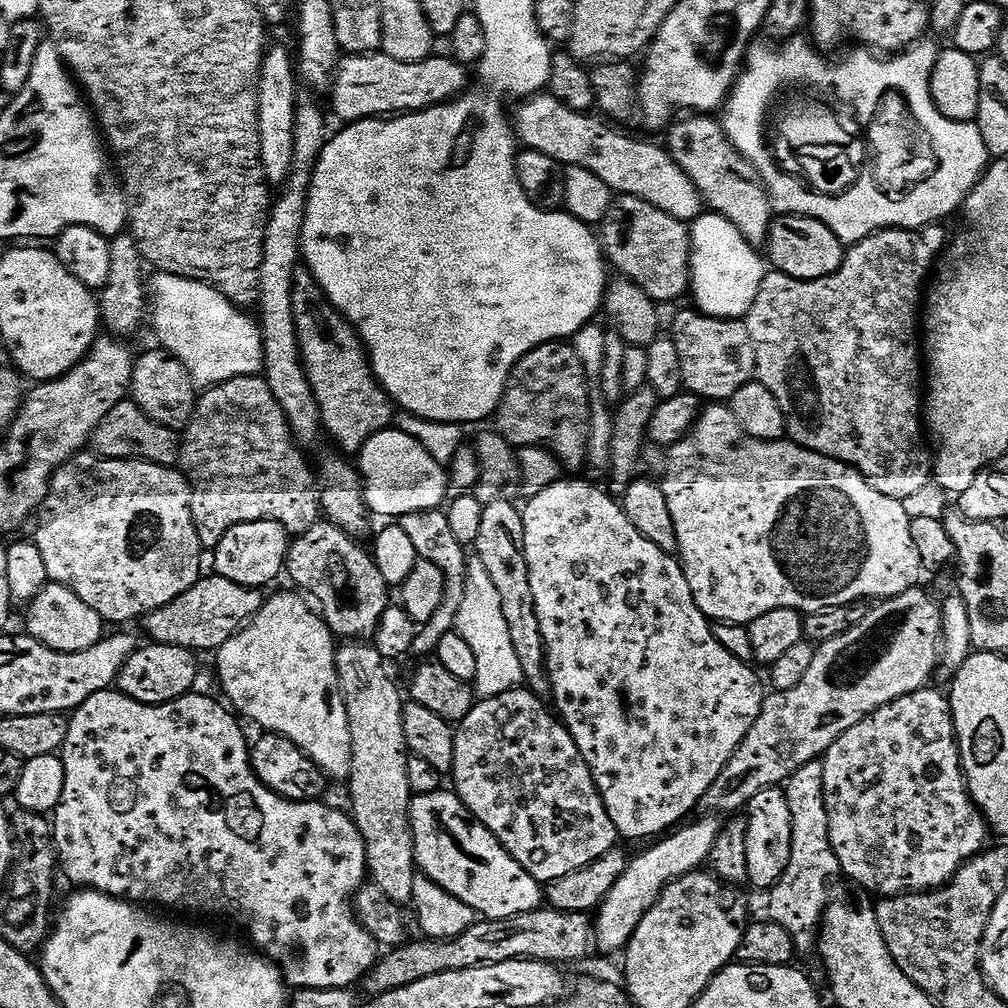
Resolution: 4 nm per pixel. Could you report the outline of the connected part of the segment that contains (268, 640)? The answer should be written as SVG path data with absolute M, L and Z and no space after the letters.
M295 591L292 592L280 592L277 596L269 595L267 599L265 599L263 606L261 606L260 613L257 614L239 634L234 638L230 638L218 649L214 659L216 659L216 668L220 671L220 684L224 687L225 694L228 695L229 701L227 700L227 703L231 705L245 721L247 721L246 719L253 720L258 727L264 728L260 730L263 730L265 733L287 738L294 746L300 748L305 755L309 756L309 758L316 763L317 767L320 768L321 772L324 773L329 781L347 781L352 774L352 739L350 738L350 726L348 725L348 715L346 714L346 702L340 689L340 675L336 669L338 644L333 637L332 631L328 629L328 626L314 611L313 605L309 603L303 595L297 594Z

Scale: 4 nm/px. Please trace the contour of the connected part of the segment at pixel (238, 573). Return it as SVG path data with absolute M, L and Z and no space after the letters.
M258 520L234 526L230 530L226 530L226 534L214 549L214 556L216 556L215 575L222 578L230 578L230 582L238 582L238 586L259 588L261 590L267 589L267 584L274 583L280 574L282 576L282 573L285 571L285 560L288 554L289 543L290 537L288 532L281 524L273 520Z

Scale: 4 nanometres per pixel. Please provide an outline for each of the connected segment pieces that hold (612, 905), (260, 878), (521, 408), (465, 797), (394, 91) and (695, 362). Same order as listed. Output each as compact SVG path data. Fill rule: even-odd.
M702 818L691 824L659 839L655 843L657 846L648 849L638 857L634 856L629 861L622 878L614 884L610 894L595 913L594 944L597 949L601 948L604 952L618 951L617 953L627 949L628 943L632 941L634 930L663 895L664 889L673 881L681 880L684 876L701 869L709 861L712 851L708 849L708 844L714 846L714 842L708 840L708 828L712 828L712 832L719 834L721 825L712 818Z
M109 690L86 698L86 702L82 702L82 706L71 713L62 749L65 786L52 820L52 836L56 839L56 855L63 879L65 876L70 883L77 884L77 889L100 892L137 906L173 908L176 912L189 912L192 916L229 916L232 920L244 920L252 935L251 947L263 953L269 961L279 962L283 979L291 987L293 984L296 990L351 989L352 984L360 979L361 983L378 963L376 940L355 918L356 893L365 887L369 879L366 846L356 828L356 821L351 815L344 813L343 816L327 808L324 802L297 804L271 792L252 772L250 740L244 737L240 729L241 721L223 703L220 705L208 696L196 695L189 694L169 704L143 704L119 690ZM292 948L304 948L304 956L295 956Z
M552 340L548 344L540 344L530 350L512 368L508 376L508 385L504 388L504 397L494 413L495 431L506 438L517 449L526 446L538 446L550 450L560 459L565 469L580 468L588 460L590 437L592 435L592 401L594 393L590 389L590 381L582 358L578 358L575 347L571 343Z
M524 686L510 690L506 694L484 698L479 702L473 703L470 714L466 714L464 721L455 729L454 766L450 776L451 779L456 779L456 785L454 785L456 795L459 796L465 808L472 813L474 819L482 826L486 826L486 830L490 830L490 834L494 834L494 838L498 838L500 845L534 879L539 880L541 885L547 886L566 878L570 874L581 872L582 869L595 863L596 860L602 859L608 852L613 851L617 847L618 833L614 822L610 818L610 814L606 810L606 806L602 802L600 791L596 789L592 771L588 769L588 763L582 758L574 738L569 734L563 723L554 715L553 709L549 705L548 709L544 703L545 701L541 697L534 695L533 692L528 691L527 687Z
M383 51L366 52L363 54L348 54L341 59L336 67L336 75L332 81L330 95L332 95L332 108L340 122L355 122L373 118L388 118L393 114L406 112L421 112L423 108L433 108L435 104L446 104L456 99L469 87L470 79L466 73L465 65L452 59L451 55L433 54L426 60L418 62L398 62L398 58L390 58Z
M699 310L680 312L672 320L670 335L678 346L684 386L704 402L728 402L742 386L753 383L756 375L756 351L750 342L750 330L743 319L723 320L705 316Z

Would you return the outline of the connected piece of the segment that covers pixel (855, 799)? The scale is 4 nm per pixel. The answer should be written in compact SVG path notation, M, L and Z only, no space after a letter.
M925 686L920 689L920 691L910 694L909 696L903 696L902 698L895 701L893 704L887 704L886 706L879 709L872 716L867 716L865 720L861 722L858 726L854 726L842 734L842 738L838 738L838 742L834 742L834 746L830 746L830 750L825 752L822 757L822 763L824 765L824 801L828 807L828 817L830 818L830 838L832 839L832 848L836 851L837 858L840 859L840 870L841 873L846 877L849 876L856 884L861 884L863 891L868 894L873 894L872 892L877 892L877 897L880 898L891 898L893 896L903 896L905 894L921 894L929 890L939 890L952 883L956 879L958 873L967 865L969 862L977 859L980 853L985 851L986 844L984 844L984 839L990 836L990 829L984 819L980 814L979 808L972 800L972 795L968 793L968 781L964 779L964 767L960 764L960 747L956 741L956 727L954 726L954 718L952 717L952 706L947 695L944 696L940 692L935 692L932 686Z

